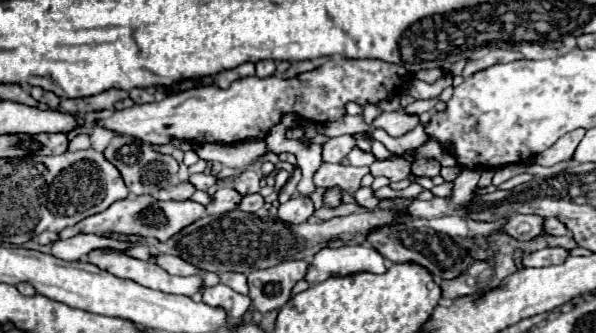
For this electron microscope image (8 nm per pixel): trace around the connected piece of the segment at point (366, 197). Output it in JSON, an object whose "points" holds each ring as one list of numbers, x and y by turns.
{"points":[[360,187,356,193,352,193,354,201,358,207,366,209,366,211,376,211,378,209,378,203,380,199,374,195,374,189,372,187]]}

